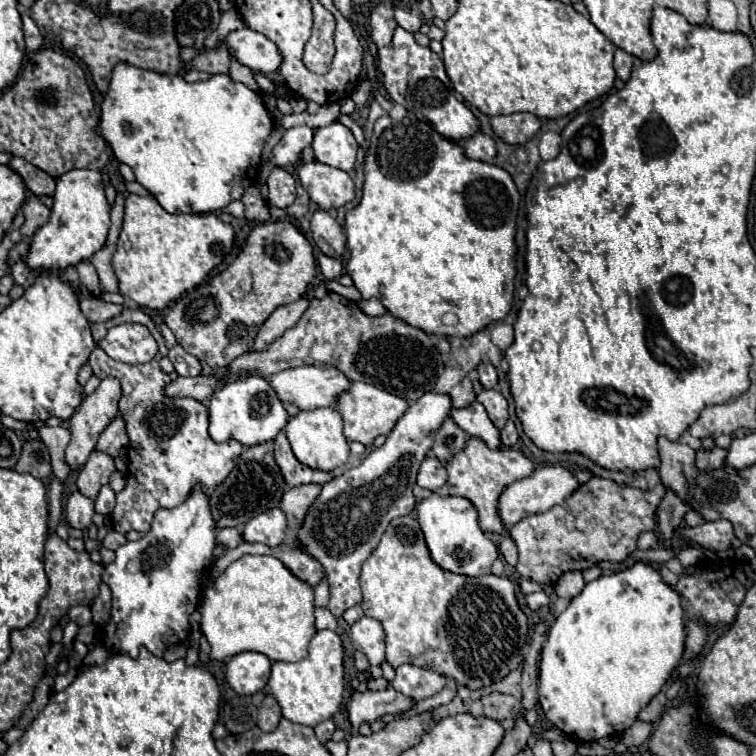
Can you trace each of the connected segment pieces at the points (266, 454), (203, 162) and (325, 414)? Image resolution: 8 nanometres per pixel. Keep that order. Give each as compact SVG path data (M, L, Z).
M261 443L255 447L243 449L243 453L239 455L237 465L229 473L229 477L209 493L211 515L215 519L215 525L241 529L255 515L277 507L285 489L287 489L287 485L273 459L273 443Z
M119 61L113 67L111 73L111 81L109 87L101 99L101 113L99 113L99 121L95 125L95 133L99 137L103 137L107 141L107 145L111 147L113 155L117 157L119 163L125 163L133 169L137 183L141 183L157 201L159 205L167 211L167 213L207 213L207 211L217 211L227 207L231 201L241 199L243 191L247 187L253 185L253 179L257 181L259 175L259 163L261 163L261 151L265 141L269 139L269 133L273 131L273 119L269 117L265 105L263 105L263 97L255 91L251 91L249 87L245 87L243 83L235 83L229 75L213 75L209 81L195 81L195 83L187 83L181 75L167 75L167 73L157 73L151 69L143 69L143 67L135 67L127 61Z
M321 407L313 411L299 411L293 419L289 419L285 427L287 439L295 457L317 471L335 471L347 465L349 459L349 441L343 435L343 421L335 407Z

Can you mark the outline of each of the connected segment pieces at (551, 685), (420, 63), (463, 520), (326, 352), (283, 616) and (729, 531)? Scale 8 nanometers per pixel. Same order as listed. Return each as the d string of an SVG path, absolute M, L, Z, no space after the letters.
M635 563L631 569L615 573L615 575L603 575L591 583L587 583L583 587L583 591L573 597L571 605L555 619L555 623L551 625L549 633L547 633L547 641L541 649L541 661L539 661L539 703L541 709L545 713L545 717L557 727L561 729L569 739L573 741L597 741L601 737L609 737L609 735L621 735L627 727L631 727L637 721L637 713L641 711L643 705L647 705L665 685L665 681L669 679L669 675L675 671L675 667L679 665L679 659L683 655L683 607L681 607L681 597L661 581L659 571L653 569L647 563Z
M397 27L393 33L393 41L387 47L379 49L377 69L383 77L383 87L389 99L415 113L417 119L427 121L431 127L435 127L435 131L439 131L439 135L461 141L479 131L479 121L475 119L475 115L455 97L455 91L439 55L433 53L429 47L419 45L413 33Z
M431 495L419 503L417 521L425 535L431 559L445 571L467 577L481 577L491 571L491 563L499 557L495 543L487 539L477 525L477 511L473 503L465 497Z
M327 293L323 299L313 299L299 323L275 339L267 351L249 351L247 355L231 361L227 365L227 373L231 377L221 377L223 383L219 383L219 387L239 379L241 375L257 373L267 377L283 369L303 365L335 367L347 375L349 381L375 385L411 403L433 389L443 369L443 359L431 337L421 329L411 327L387 313L379 317L367 317L355 301L349 301L337 293Z
M243 555L233 561L211 587L203 591L199 613L201 613L201 633L211 645L209 657L213 661L223 661L241 651L257 651L269 657L269 661L293 663L307 655L307 645L315 631L313 617L313 589L299 581L279 559L269 555Z
M707 521L699 527L687 527L685 535L699 547L709 551L725 551L733 541L733 525L729 521Z

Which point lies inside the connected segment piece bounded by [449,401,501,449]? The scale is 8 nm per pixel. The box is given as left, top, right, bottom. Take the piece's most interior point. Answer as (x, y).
(473, 420)

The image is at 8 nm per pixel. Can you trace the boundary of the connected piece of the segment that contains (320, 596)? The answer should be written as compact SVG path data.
M323 579L315 589L315 607L327 607L327 605L329 605L329 589Z

